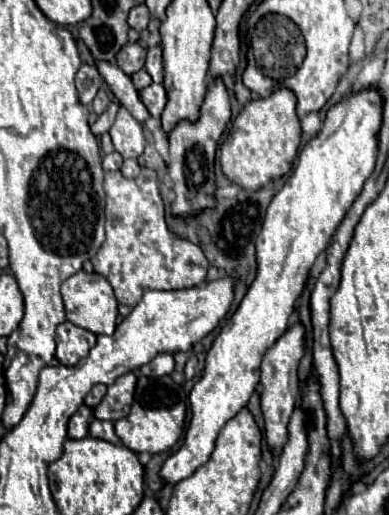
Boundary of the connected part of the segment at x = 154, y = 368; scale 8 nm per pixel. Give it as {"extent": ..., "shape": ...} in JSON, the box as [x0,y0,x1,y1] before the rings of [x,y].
{"extent":[140,354,174,378],"shape":[[[158,354],[152,362],[148,362],[148,364],[144,364],[140,368],[140,374],[156,378],[156,376],[172,374],[172,370],[174,370],[174,358],[172,358],[172,354]]]}

